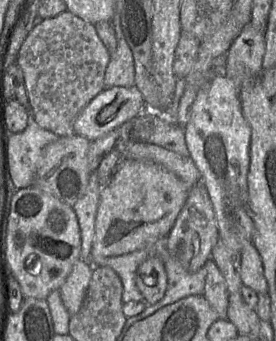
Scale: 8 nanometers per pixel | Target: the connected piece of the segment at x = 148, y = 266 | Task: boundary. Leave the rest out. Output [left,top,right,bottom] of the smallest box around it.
[136,257,167,305]

